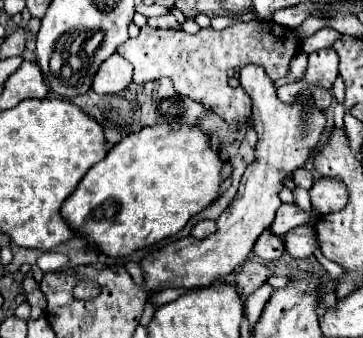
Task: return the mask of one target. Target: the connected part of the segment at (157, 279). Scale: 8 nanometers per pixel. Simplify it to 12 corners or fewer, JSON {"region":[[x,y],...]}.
{"region":[[240,69],[256,161],[216,233],[140,261],[146,289],[210,287],[234,273],[282,205],[286,175],[326,125],[314,101],[282,103]]}

